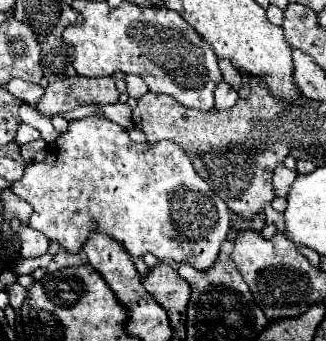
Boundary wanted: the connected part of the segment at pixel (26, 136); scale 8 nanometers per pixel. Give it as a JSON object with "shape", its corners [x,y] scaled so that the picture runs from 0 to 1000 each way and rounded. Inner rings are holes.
{"shape":[[[67,361],[67,367],[55,372],[55,390],[49,390],[49,419],[55,419],[55,425],[98,419],[98,413],[110,413],[110,408],[123,408],[123,384],[117,384],[117,378],[104,378],[104,372],[80,367],[80,361]]]}

